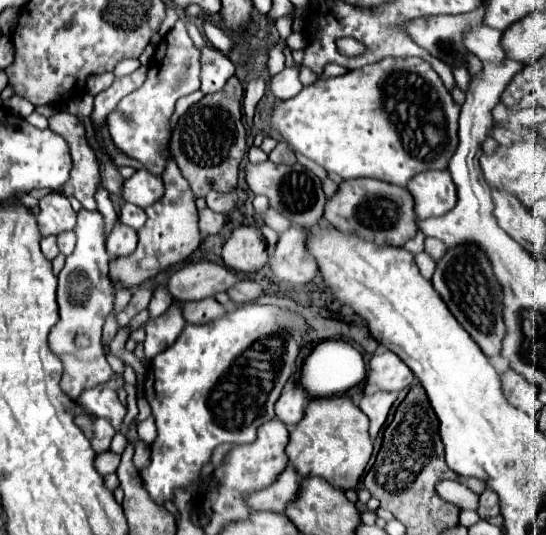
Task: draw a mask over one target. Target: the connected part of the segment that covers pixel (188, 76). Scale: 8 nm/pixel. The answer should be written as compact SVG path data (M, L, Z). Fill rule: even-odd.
M178 21L176 27L164 37L162 45L156 47L152 71L146 83L138 91L126 95L108 115L106 123L112 143L128 157L142 161L150 173L162 175L164 157L160 155L160 151L170 137L170 117L174 113L174 105L180 97L190 95L198 89L200 89L200 51L194 47L184 27L184 21Z

